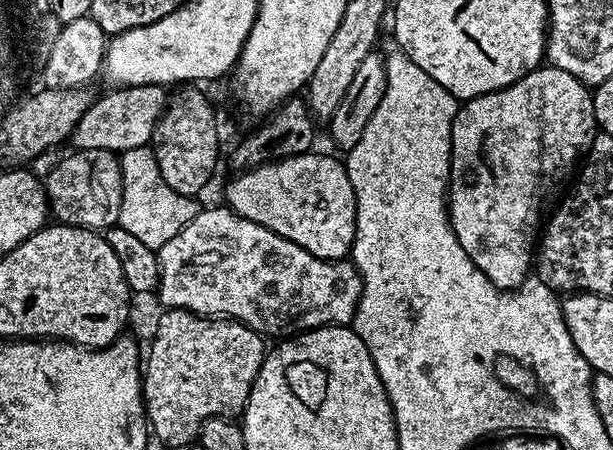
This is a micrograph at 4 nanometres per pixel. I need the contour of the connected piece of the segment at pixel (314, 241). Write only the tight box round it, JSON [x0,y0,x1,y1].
[224,151,355,261]

